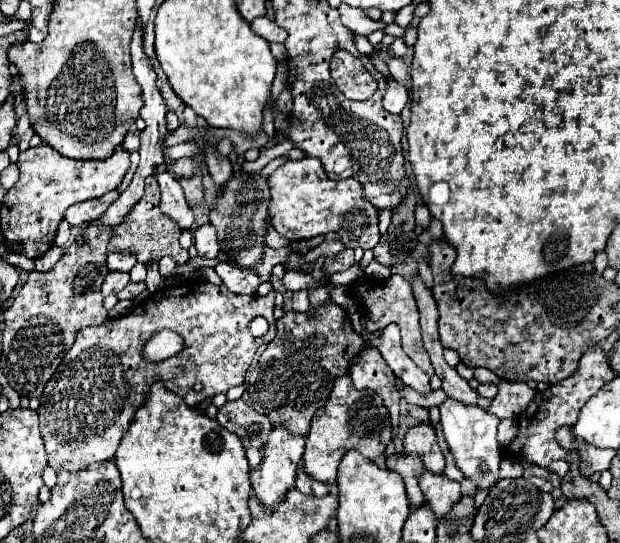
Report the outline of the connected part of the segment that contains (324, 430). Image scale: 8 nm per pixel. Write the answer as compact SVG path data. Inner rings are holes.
M347 373L335 379L335 387L325 407L319 409L311 421L311 431L307 435L303 453L303 467L313 479L333 485L337 479L337 465L349 449L357 449L373 461L385 453L385 447L391 439L393 427L389 421L389 411L385 409L381 397L369 389L355 389Z

